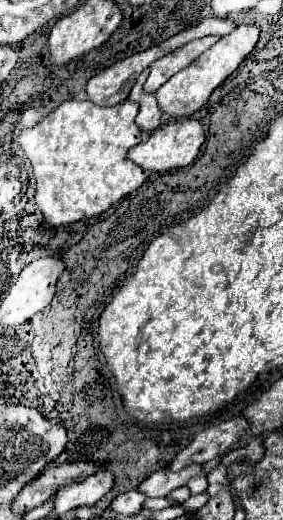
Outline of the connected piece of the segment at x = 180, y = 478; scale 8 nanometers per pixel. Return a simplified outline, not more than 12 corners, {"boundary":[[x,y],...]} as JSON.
{"boundary":[[189,465],[179,473],[165,469],[153,473],[137,487],[147,497],[165,497],[203,475],[201,465]]}

